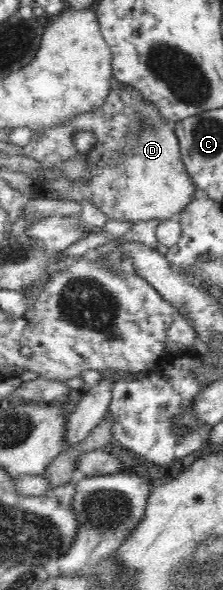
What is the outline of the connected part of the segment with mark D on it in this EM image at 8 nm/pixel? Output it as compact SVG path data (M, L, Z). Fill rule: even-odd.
M115 77L111 84L107 98L98 109L32 132L22 154L39 162L43 173L71 158L87 160L88 157L90 162L90 177L82 181L71 181L67 177L50 181L35 178L39 184L38 194L41 190L55 190L64 200L89 200L110 220L141 223L179 218L180 212L194 199L197 188L181 158L179 141L169 126L170 120L163 118L159 109L149 99L143 98L143 93L135 87L129 88ZM79 129L91 130L97 136L95 153L79 154L72 137Z

